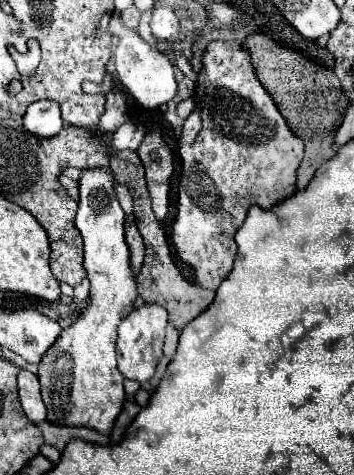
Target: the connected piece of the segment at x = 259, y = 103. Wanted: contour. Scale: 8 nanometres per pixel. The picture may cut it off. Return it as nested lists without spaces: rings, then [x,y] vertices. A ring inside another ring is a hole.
[[[213,41],[207,47],[203,65],[205,71],[199,73],[199,85],[195,87],[203,129],[195,143],[179,147],[179,155],[183,159],[183,171],[179,177],[179,201],[177,201],[177,215],[173,221],[171,239],[175,243],[179,259],[189,267],[193,267],[197,283],[203,289],[217,291],[217,287],[233,267],[235,261],[233,235],[247,217],[249,207],[259,205],[261,209],[271,209],[273,205],[289,199],[297,191],[295,171],[303,159],[303,143],[301,139],[297,139],[297,135],[293,135],[293,131],[289,131],[271,95],[265,93],[259,79],[253,75],[253,67],[249,65],[249,53],[241,45]]]

